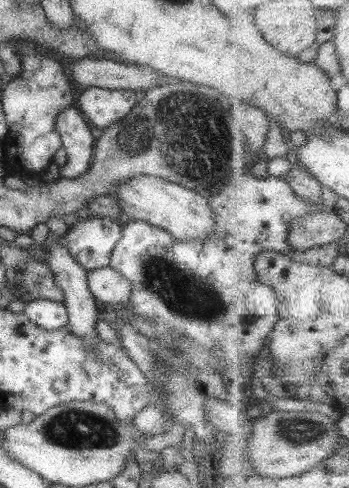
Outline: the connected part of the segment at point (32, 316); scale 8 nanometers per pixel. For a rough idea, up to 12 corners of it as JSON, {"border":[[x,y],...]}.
{"border":[[36,299],[22,311],[45,331],[68,325],[64,304]]}

